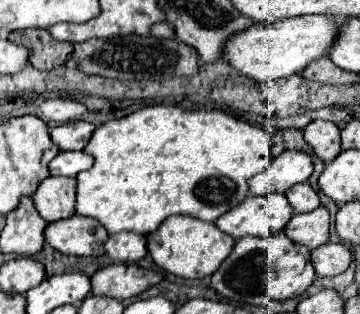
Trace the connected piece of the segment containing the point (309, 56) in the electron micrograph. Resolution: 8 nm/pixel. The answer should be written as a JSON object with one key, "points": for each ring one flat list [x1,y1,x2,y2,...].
{"points":[[298,16,274,24,254,24,228,40,224,60,228,60,240,74,260,82,300,74,306,64,328,58,326,52,330,52,330,44,338,34,338,24,340,22,334,16]]}

